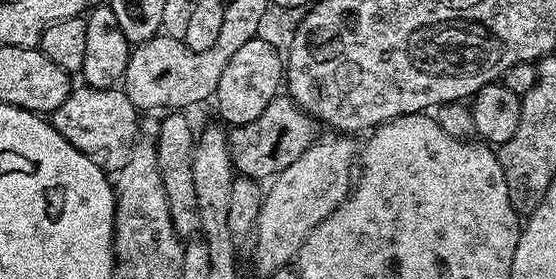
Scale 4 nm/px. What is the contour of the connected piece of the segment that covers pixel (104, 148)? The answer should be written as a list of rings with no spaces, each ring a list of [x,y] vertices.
[[[85,84],[73,87],[66,100],[52,110],[50,121],[52,127],[82,153],[99,156],[100,164],[108,172],[121,170],[128,163],[129,152],[140,130],[136,106],[131,104],[123,89],[117,87],[94,89]]]

